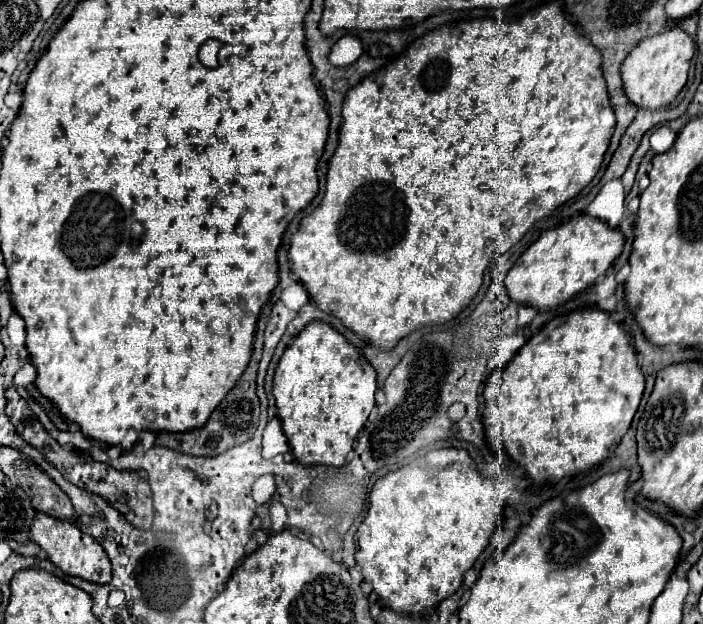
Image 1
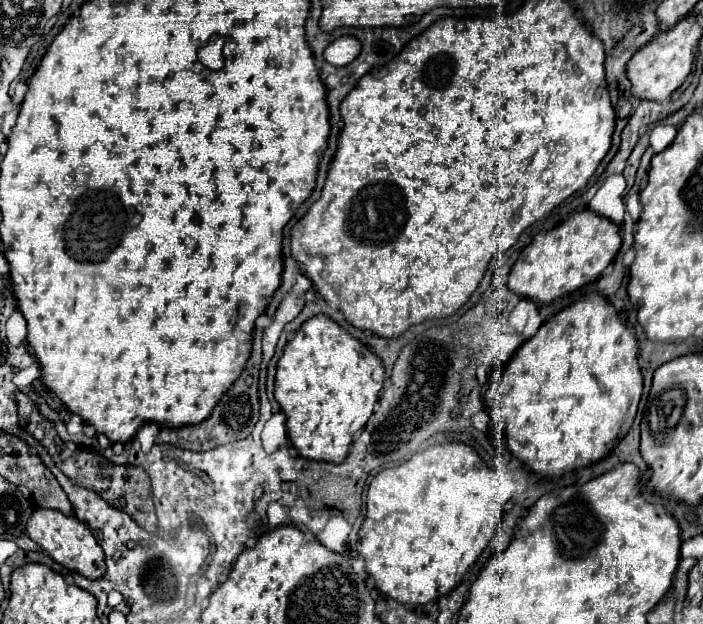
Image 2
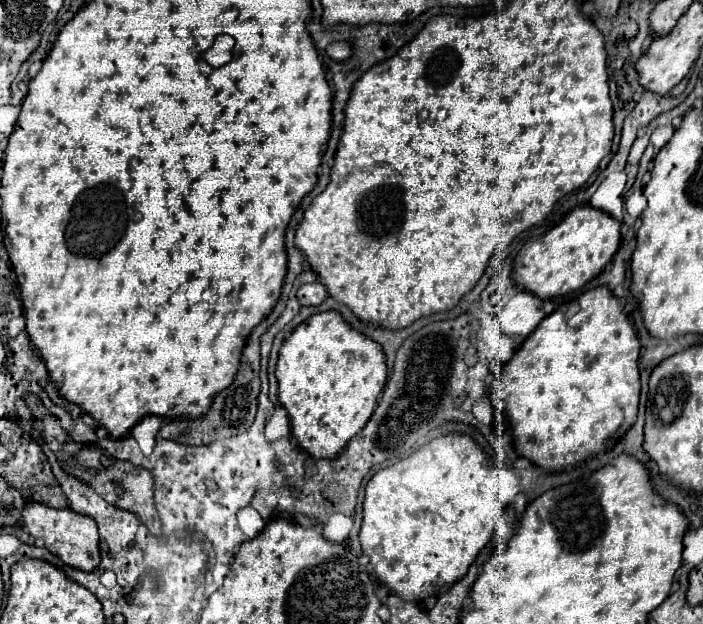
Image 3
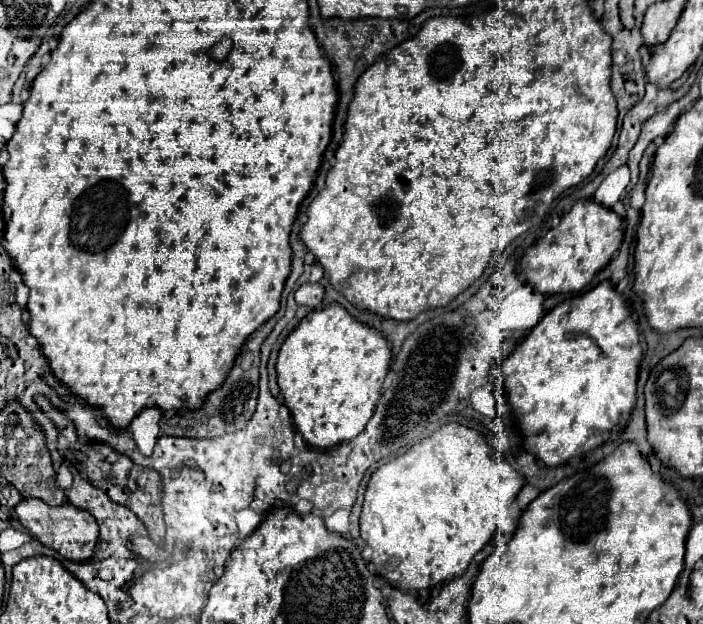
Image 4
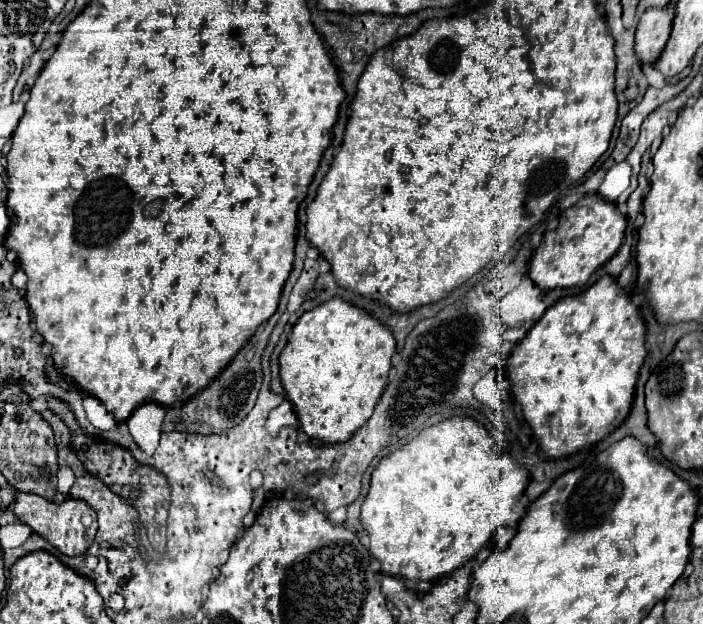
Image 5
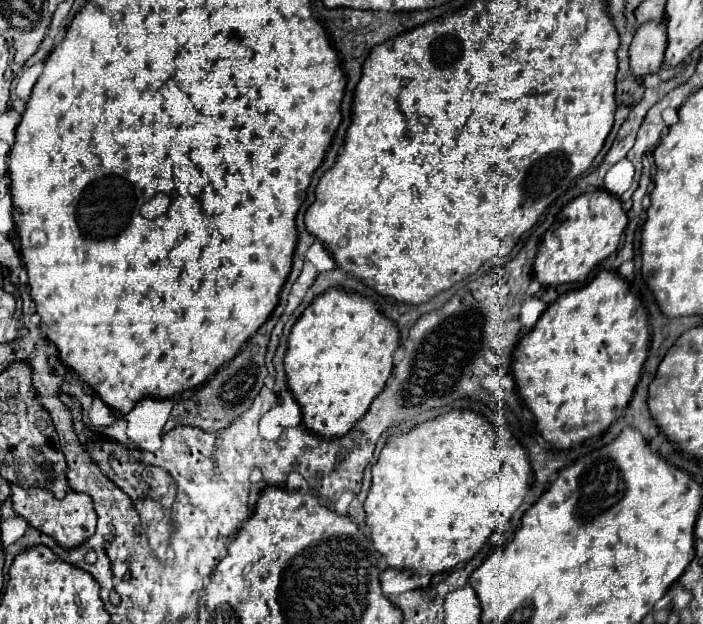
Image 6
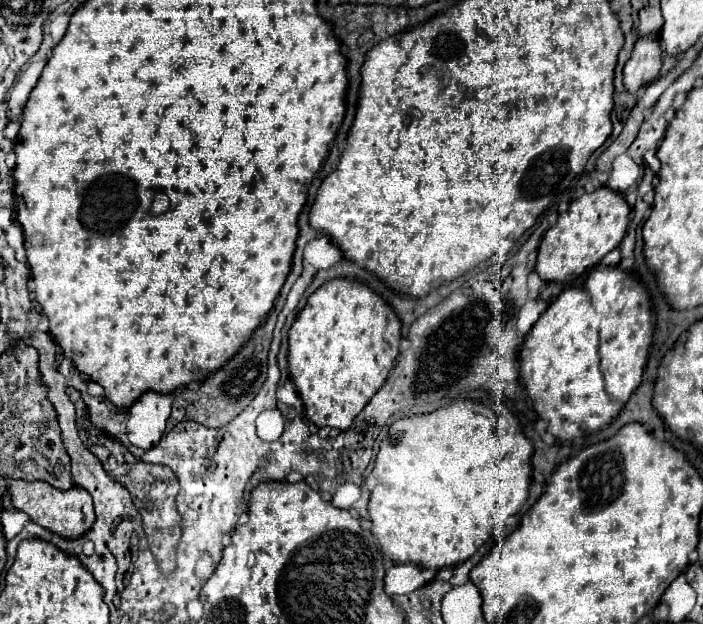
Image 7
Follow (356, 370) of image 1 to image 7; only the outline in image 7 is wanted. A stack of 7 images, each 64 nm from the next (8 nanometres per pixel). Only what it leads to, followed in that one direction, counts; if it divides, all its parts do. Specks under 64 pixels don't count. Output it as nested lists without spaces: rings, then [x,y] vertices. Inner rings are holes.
[[[334,278],[324,282],[306,302],[304,310],[298,314],[296,322],[288,332],[288,366],[290,378],[304,402],[304,416],[318,428],[340,428],[352,426],[356,414],[368,404],[368,400],[384,384],[400,346],[402,322],[394,308],[376,294],[366,282],[354,278]]]

